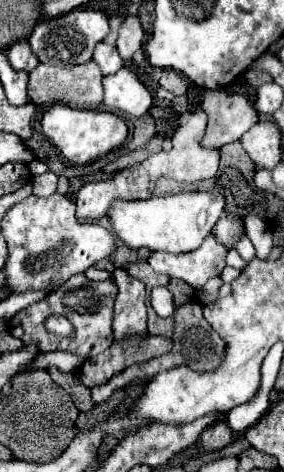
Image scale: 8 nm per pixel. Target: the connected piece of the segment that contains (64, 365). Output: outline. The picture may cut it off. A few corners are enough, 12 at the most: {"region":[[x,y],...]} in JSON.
{"region":[[43,352],[35,368],[57,366],[61,372],[75,372],[85,358],[69,352]]}

